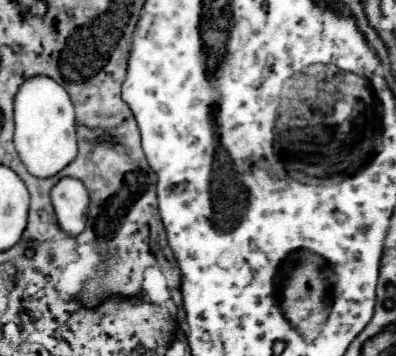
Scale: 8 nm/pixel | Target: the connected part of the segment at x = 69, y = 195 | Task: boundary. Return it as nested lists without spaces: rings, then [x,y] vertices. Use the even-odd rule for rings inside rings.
[[[66,177],[52,189],[52,205],[64,233],[76,237],[84,231],[88,219],[88,193],[82,181]]]

